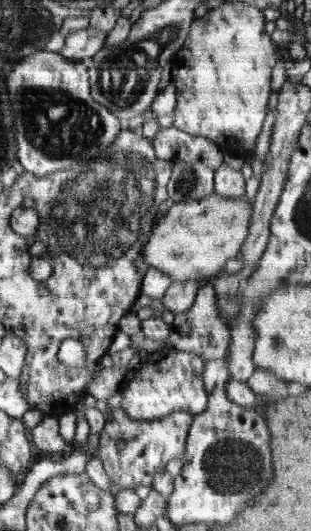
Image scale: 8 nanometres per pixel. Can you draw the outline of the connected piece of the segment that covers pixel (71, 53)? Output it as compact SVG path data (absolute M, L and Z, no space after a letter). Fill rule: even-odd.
M95 26L70 31L59 52L73 62L89 62L105 46L108 34Z

